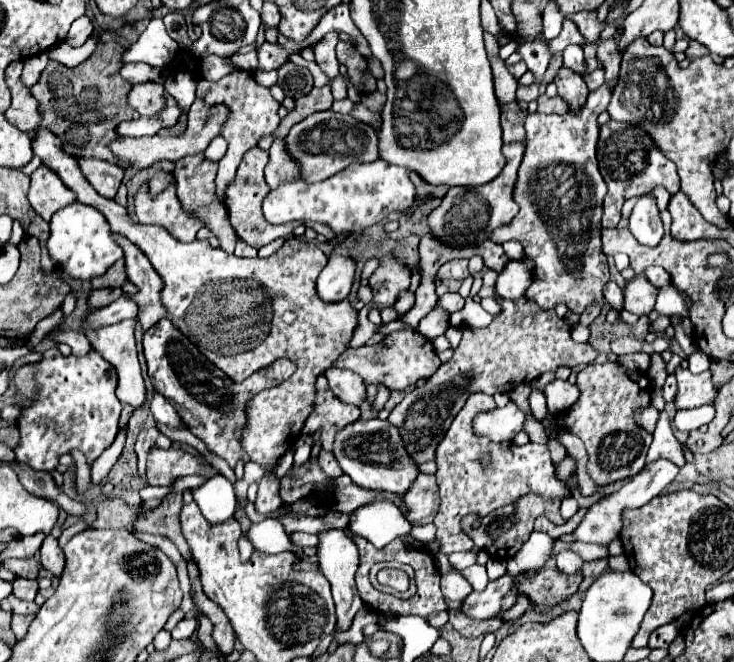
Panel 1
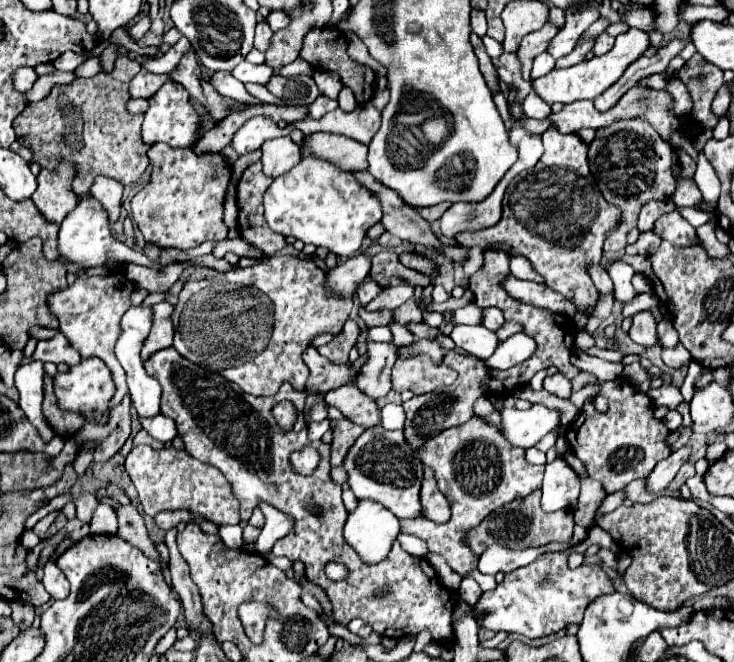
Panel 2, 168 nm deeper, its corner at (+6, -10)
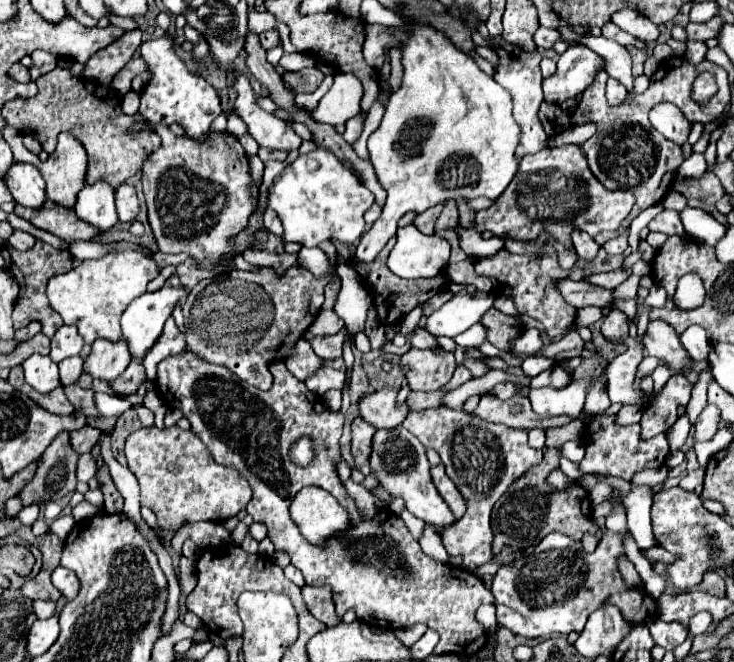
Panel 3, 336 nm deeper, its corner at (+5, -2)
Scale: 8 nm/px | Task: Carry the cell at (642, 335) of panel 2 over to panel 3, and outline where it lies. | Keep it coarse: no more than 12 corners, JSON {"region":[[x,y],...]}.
{"region":[[650,321],[646,353],[674,373],[686,375],[692,359],[676,331]]}

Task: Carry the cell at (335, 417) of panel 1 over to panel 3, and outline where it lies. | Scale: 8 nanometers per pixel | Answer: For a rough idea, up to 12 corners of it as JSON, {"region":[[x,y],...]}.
{"region":[[364,419],[352,423],[356,467],[370,475],[372,437],[376,429]]}

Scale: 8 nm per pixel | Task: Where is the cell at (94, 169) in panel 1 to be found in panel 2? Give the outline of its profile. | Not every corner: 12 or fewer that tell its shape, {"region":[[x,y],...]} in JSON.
{"region":[[97,177],[89,189],[115,223],[121,209],[123,185]]}

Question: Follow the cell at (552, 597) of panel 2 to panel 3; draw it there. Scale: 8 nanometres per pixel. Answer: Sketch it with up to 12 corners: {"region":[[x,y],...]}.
{"region":[[550,533],[494,575],[498,625],[580,633],[610,603],[632,625],[658,603],[618,569],[624,533],[594,553]]}

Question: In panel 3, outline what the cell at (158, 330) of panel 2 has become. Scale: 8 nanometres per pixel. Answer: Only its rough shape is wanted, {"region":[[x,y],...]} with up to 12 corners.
{"region":[[174,319],[144,357],[148,379],[156,381],[160,361],[188,351]]}

